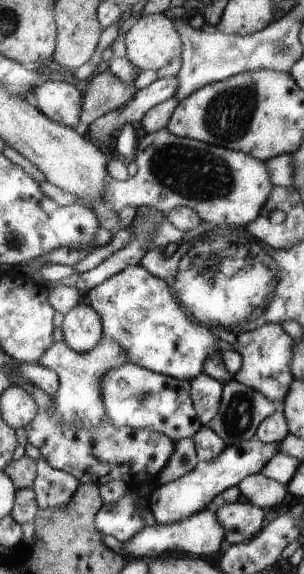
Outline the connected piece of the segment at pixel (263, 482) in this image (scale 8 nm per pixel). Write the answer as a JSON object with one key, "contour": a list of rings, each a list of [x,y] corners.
{"contour":[[[261,472],[245,477],[236,486],[247,501],[264,510],[275,509],[288,493],[283,484],[265,477]]]}

